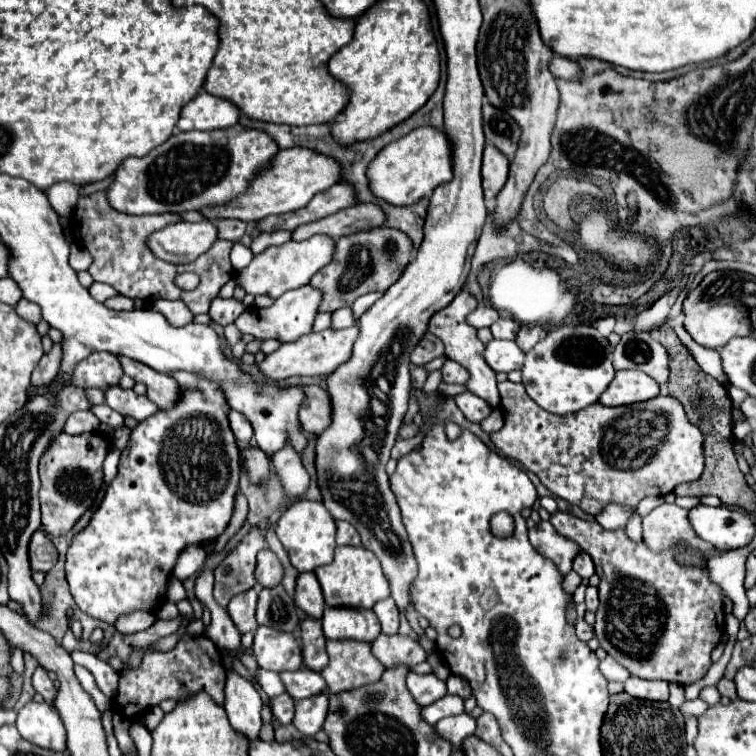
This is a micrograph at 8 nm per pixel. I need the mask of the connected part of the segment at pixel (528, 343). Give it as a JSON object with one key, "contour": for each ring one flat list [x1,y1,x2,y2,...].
{"contour":[[521,325,521,331,517,333,515,341,527,353,541,339,541,331,543,331,543,327,539,327,539,325]]}

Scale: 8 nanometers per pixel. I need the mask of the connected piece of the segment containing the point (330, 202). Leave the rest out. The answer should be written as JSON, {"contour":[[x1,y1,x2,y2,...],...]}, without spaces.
{"contour":[[333,185,321,193,317,193,305,207,293,211,293,213,283,213,283,215,269,215,265,219,261,219,257,223,257,229,261,233,269,233,269,231,293,231,295,227,303,225,303,223,311,223,315,219,323,219,327,215,333,215,339,209,345,209,349,205,355,205,355,201,351,201,351,189,347,189,347,185]]}

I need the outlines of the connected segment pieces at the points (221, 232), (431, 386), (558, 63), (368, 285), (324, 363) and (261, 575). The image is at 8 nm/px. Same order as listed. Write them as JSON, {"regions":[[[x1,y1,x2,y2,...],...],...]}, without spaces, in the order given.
{"regions":[[[217,221,215,227,217,227,217,237,219,239,227,239,227,241,235,243,245,233,247,223,243,223,243,221]],[[440,370,433,371,428,374,427,380,422,390,424,391,424,393,427,393,427,394,433,393,438,389,442,381,443,380,442,380,442,375]],[[553,57,549,61,549,71,553,73,553,77,563,77,563,79,579,77,579,65,565,57]],[[375,227,369,231,359,231,355,235,341,237,335,243,335,253,329,265,325,265,315,277,311,277,311,287,323,293,319,313,335,311,341,307,351,307,353,301,365,293,381,291,385,293,403,273,405,265,411,259,413,243,399,229]],[[349,327,349,329,341,329,341,331,325,329,321,333,309,333,307,337,301,337,299,341,281,345,277,351,267,355,259,363,259,371,265,375,267,381,273,381,273,383,279,383,289,377,327,375,327,373,335,371,341,363,345,363,347,357,351,357,351,349,353,349,357,335,359,335,359,327]],[[263,549,257,555,257,569,255,577,261,587,275,587,283,579,283,567,279,557,271,549]]]}

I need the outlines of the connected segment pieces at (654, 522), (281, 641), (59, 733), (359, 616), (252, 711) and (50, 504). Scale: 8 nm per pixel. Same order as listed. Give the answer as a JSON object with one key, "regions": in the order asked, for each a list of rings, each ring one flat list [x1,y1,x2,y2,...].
{"regions":[[[663,503,643,517,643,539,655,551,663,551,677,543,685,543,703,553,713,549,703,539,695,537,695,531,687,521,687,511,675,503]],[[259,627,253,641,253,657,267,671,295,671,301,667,301,649,293,633,283,633,271,627]],[[27,703,17,715,21,737,37,747,65,751,65,729,59,713,49,703]],[[325,609,321,619,327,639,373,641,381,633,377,615,371,609]],[[237,673,227,675,225,711,231,727,249,743,259,739,261,731,261,697,255,687]],[[61,433,55,439,55,445,41,457,39,463,39,475,41,475,41,491,39,491,39,499,41,499,41,513,43,513,43,529,49,535,65,535,75,521,93,505,97,491,103,485,103,459,109,451,109,441,105,437,101,437,99,433,83,433,83,435,67,435]]]}

